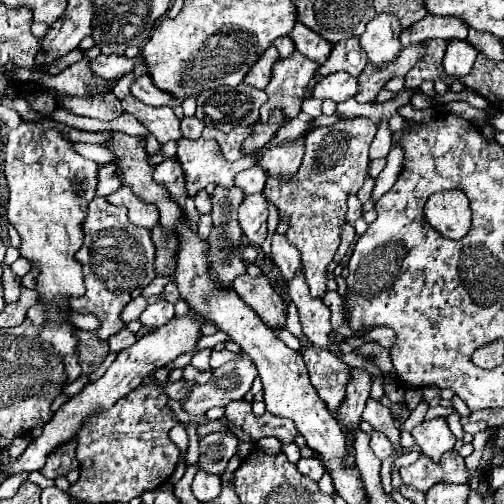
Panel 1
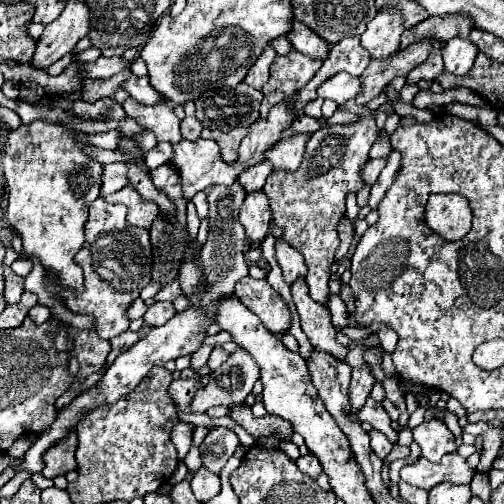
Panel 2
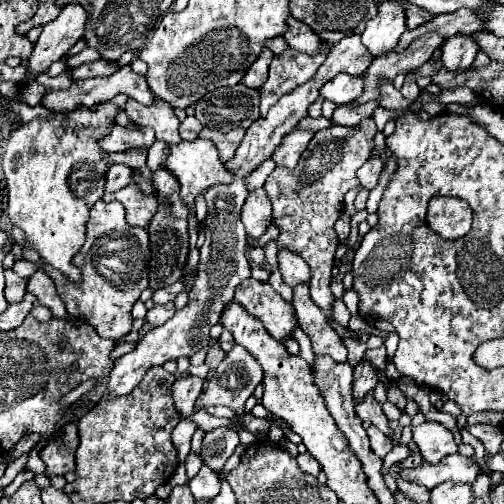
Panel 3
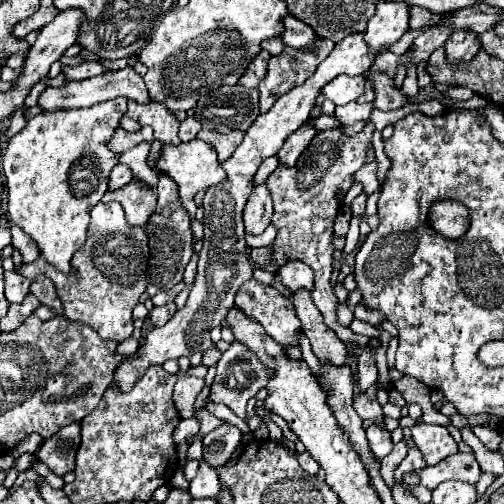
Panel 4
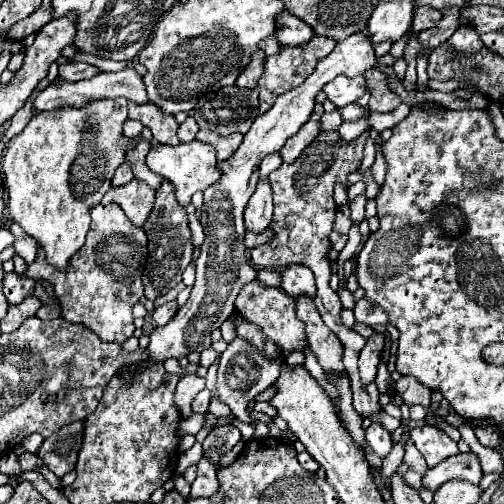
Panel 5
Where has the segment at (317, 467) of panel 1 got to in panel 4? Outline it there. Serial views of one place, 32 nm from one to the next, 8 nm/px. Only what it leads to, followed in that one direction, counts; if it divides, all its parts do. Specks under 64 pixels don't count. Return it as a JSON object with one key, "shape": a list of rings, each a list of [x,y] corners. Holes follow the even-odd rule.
{"shape":[[[308,452],[298,454],[298,462],[300,462],[300,466],[302,466],[308,474],[318,474],[318,470],[320,470],[320,464],[318,464]]]}

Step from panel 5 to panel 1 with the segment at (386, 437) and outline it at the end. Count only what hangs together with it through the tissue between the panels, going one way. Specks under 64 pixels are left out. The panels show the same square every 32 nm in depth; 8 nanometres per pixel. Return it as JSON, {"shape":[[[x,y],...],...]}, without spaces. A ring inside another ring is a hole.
{"shape":[[[372,432],[372,440],[370,440],[370,444],[372,444],[372,450],[374,450],[374,454],[380,458],[380,460],[386,460],[386,458],[390,458],[390,454],[394,452],[394,446],[392,446],[392,442],[384,436],[384,434],[380,434],[380,432]]]}

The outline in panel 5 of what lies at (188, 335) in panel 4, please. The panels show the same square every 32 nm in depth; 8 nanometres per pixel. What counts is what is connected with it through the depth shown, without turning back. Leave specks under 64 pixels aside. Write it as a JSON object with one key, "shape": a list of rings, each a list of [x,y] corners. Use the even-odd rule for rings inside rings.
{"shape":[[[366,30],[356,32],[350,38],[338,42],[336,48],[326,58],[322,58],[318,62],[312,76],[302,86],[278,96],[274,106],[254,120],[254,124],[252,124],[250,132],[244,136],[244,142],[240,144],[240,148],[228,160],[218,162],[218,170],[222,172],[222,178],[204,190],[200,224],[204,226],[206,240],[204,240],[204,244],[200,248],[200,256],[196,260],[196,284],[192,288],[188,302],[178,310],[178,314],[166,326],[156,328],[150,334],[150,344],[148,344],[150,360],[164,362],[166,358],[182,358],[182,356],[188,356],[190,352],[202,352],[202,350],[210,348],[210,344],[212,344],[210,334],[232,316],[234,300],[236,300],[238,292],[242,290],[242,286],[256,280],[256,276],[258,276],[258,270],[248,264],[248,256],[246,256],[246,248],[244,248],[246,228],[244,228],[242,212],[244,212],[250,196],[256,190],[260,160],[268,154],[278,152],[284,146],[284,142],[300,130],[300,126],[312,114],[312,108],[316,104],[314,102],[316,92],[322,90],[324,84],[328,84],[338,74],[344,74],[344,76],[364,74],[366,70],[374,68],[374,64],[376,64],[374,46],[372,46]]]}

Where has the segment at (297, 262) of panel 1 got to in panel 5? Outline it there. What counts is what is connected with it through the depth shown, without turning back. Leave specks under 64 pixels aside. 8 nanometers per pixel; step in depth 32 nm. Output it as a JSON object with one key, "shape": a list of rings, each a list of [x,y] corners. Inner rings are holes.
{"shape":[[[304,266],[284,268],[282,270],[282,290],[292,298],[300,298],[300,296],[314,298],[316,296],[316,286],[314,286],[312,270],[304,268]]]}

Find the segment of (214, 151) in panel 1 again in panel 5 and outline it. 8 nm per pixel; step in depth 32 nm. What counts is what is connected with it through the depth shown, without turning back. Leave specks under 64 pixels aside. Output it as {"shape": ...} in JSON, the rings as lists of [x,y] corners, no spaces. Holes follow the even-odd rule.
{"shape":[[[192,140],[188,144],[178,144],[178,146],[162,146],[158,144],[156,148],[152,148],[146,156],[146,164],[152,172],[156,172],[158,176],[162,176],[164,180],[168,180],[172,186],[174,186],[174,194],[176,194],[176,200],[186,208],[188,212],[189,228],[191,230],[191,241],[194,247],[202,246],[204,242],[203,226],[195,215],[196,208],[190,204],[190,198],[194,192],[198,190],[206,190],[208,186],[212,186],[218,178],[220,178],[220,172],[216,168],[216,152],[212,146],[208,144],[202,144],[198,140]]]}

